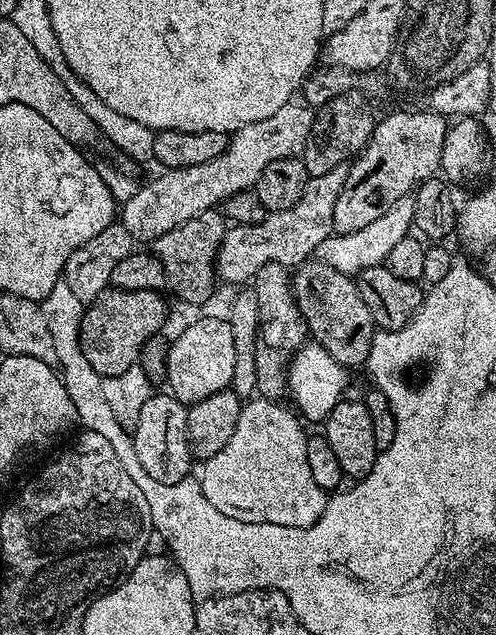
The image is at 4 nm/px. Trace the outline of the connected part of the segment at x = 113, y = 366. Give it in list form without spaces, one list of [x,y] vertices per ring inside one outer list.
[[[110,289],[86,306],[81,322],[81,348],[95,373],[104,378],[115,377],[139,363],[143,345],[153,335],[162,334],[164,327],[161,326],[169,315],[163,296],[161,291]]]

